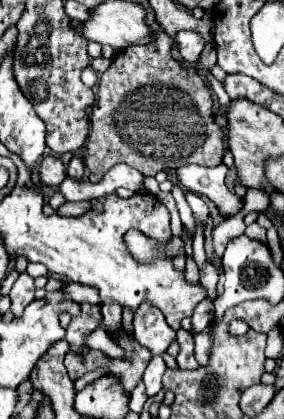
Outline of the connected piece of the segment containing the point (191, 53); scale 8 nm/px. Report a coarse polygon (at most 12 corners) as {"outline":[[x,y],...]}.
{"outline":[[196,30],[178,32],[176,42],[186,62],[196,62],[206,40]]}

